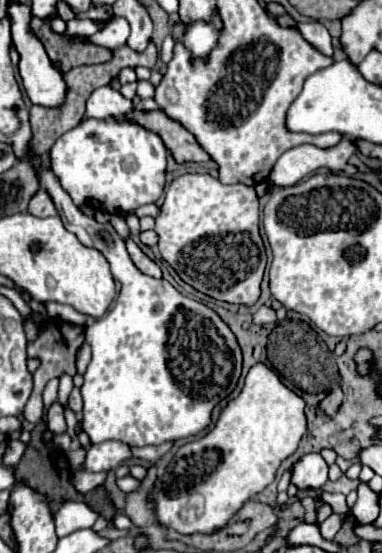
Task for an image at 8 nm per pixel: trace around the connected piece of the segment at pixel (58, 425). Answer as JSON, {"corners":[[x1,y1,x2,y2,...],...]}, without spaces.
{"corners":[[53,404,51,408,49,408,49,412,47,412,47,428,49,428,49,432,53,432,55,436,57,434,63,434,65,430,67,430,67,424,65,424,65,416,63,416,63,408,61,408,61,404]]}

